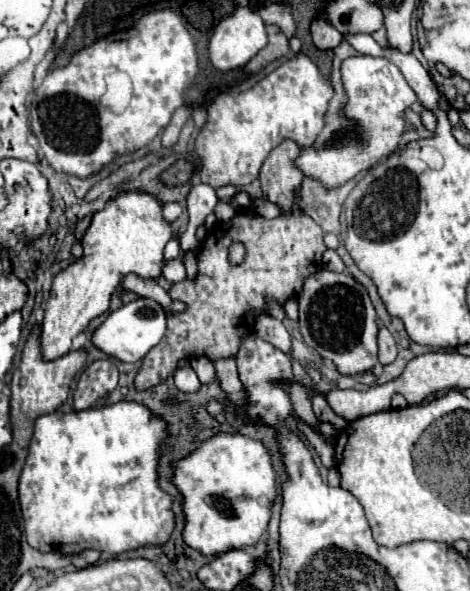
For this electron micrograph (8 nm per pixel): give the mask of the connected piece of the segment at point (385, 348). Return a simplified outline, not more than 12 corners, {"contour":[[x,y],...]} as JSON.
{"contour":[[388,328],[378,332],[378,360],[386,366],[396,358],[398,346]]}

